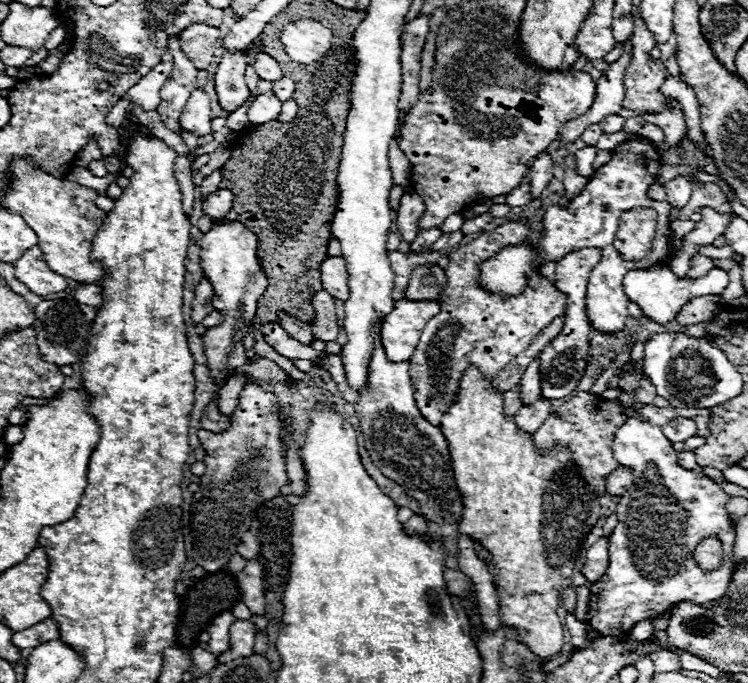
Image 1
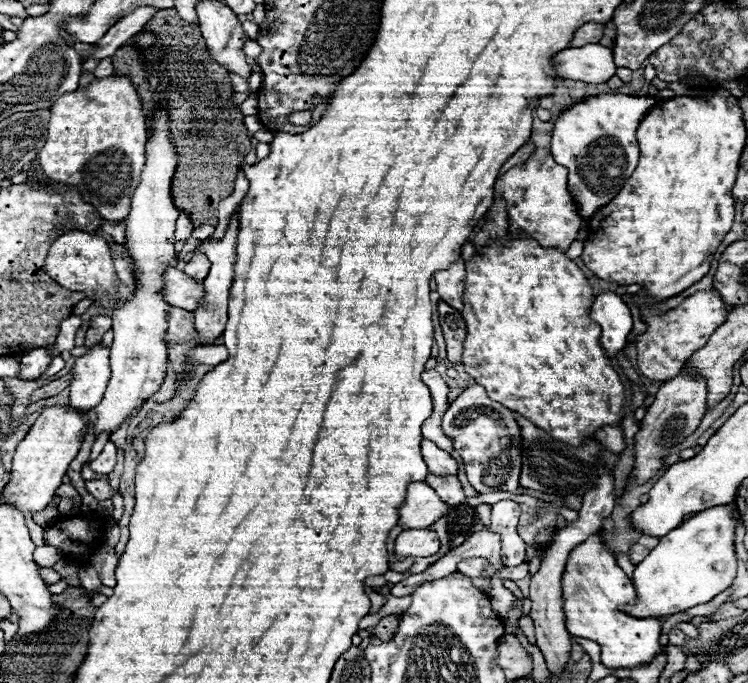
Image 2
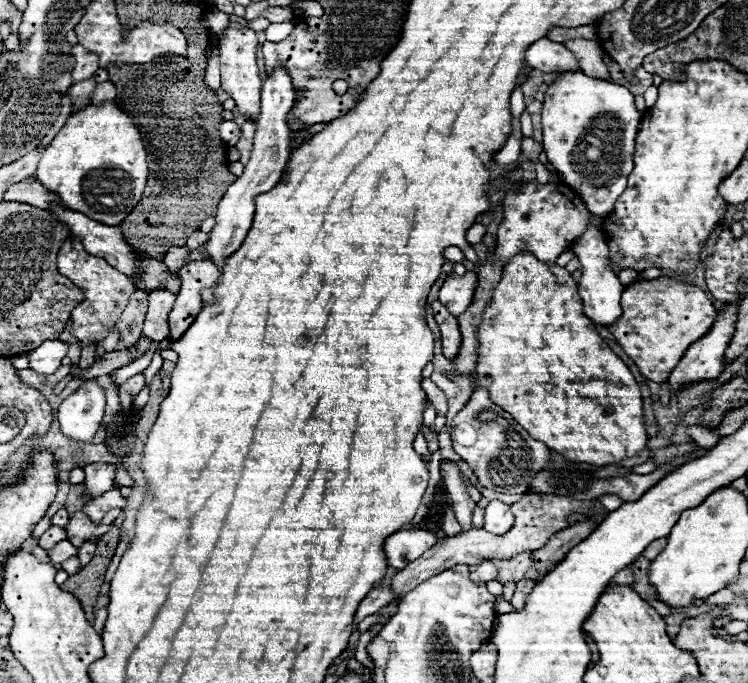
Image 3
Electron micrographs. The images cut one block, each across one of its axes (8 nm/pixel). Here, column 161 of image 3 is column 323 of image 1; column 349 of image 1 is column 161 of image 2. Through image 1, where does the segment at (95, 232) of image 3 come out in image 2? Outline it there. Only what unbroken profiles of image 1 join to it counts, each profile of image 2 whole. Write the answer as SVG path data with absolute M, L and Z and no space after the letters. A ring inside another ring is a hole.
M168 266L164 272L164 288L160 290L160 296L172 306L194 312L200 296L204 296L204 286L196 284L176 266Z

